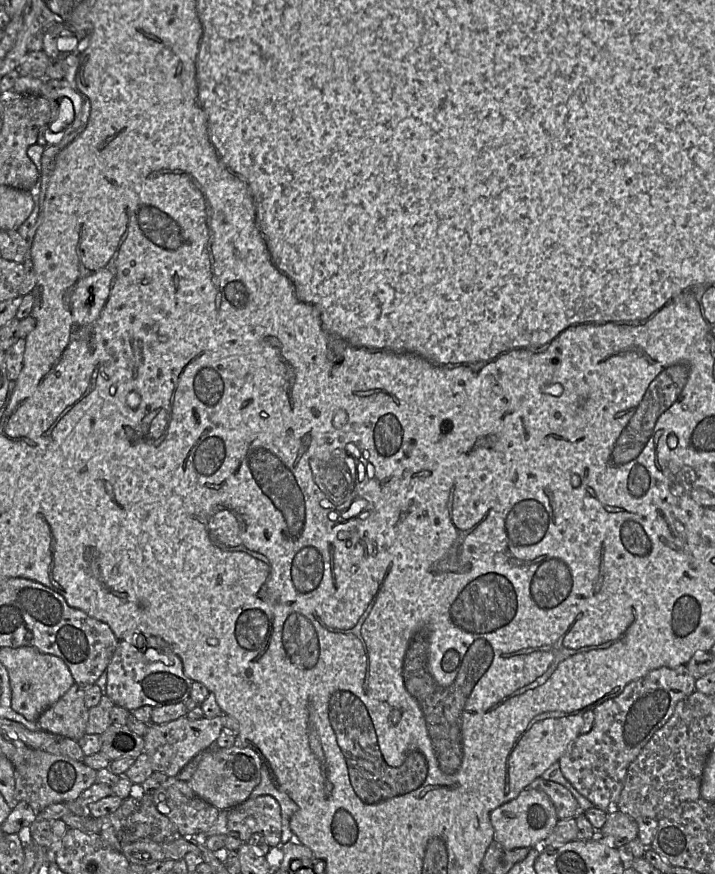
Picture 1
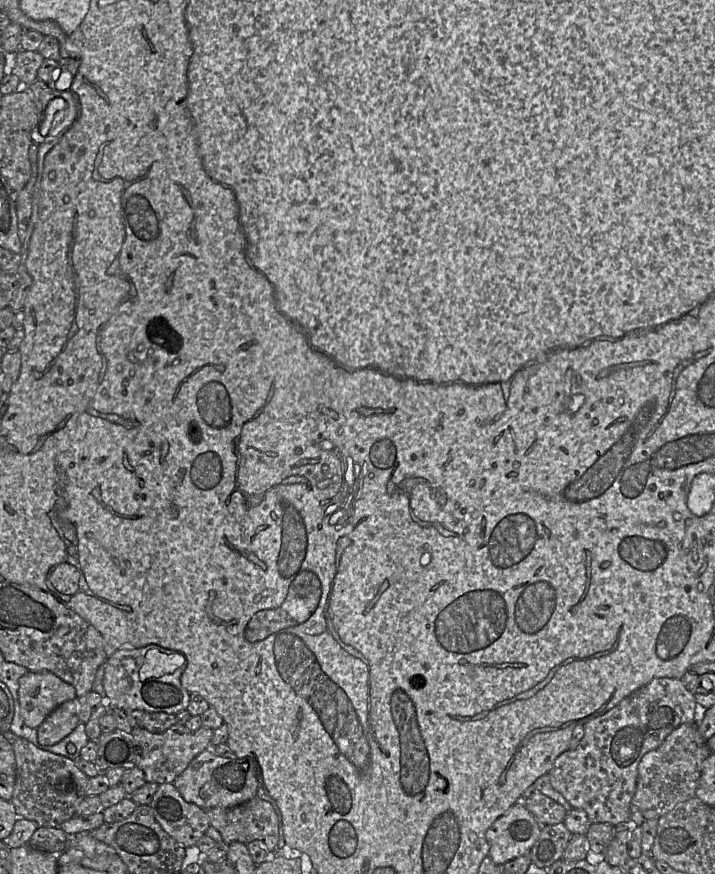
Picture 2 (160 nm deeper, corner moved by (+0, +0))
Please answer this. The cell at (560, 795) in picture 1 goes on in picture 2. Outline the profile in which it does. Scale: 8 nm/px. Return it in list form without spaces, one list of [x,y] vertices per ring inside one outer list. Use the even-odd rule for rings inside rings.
[[[533,784],[521,794],[516,804],[524,806],[540,828],[561,823],[567,815],[562,805],[542,794]]]

